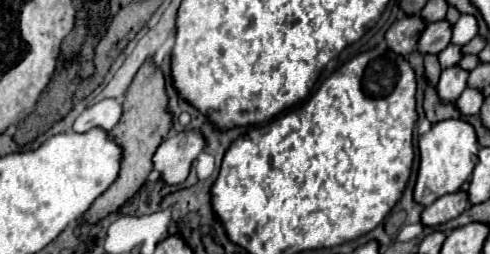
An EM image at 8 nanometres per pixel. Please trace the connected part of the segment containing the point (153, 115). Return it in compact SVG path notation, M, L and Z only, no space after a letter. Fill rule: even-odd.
M147 59L141 65L141 69L137 71L133 83L129 85L125 101L123 101L123 117L117 123L117 127L113 127L113 131L111 131L111 135L117 139L117 143L121 143L123 155L125 155L125 159L121 163L121 173L119 173L117 181L101 197L97 197L95 203L91 205L91 209L85 213L85 219L89 223L97 223L103 217L107 217L109 213L117 211L147 181L147 177L153 169L153 155L155 155L157 147L167 139L167 133L173 127L173 115L169 113L167 103L169 103L169 97L165 91L163 71L151 59Z

